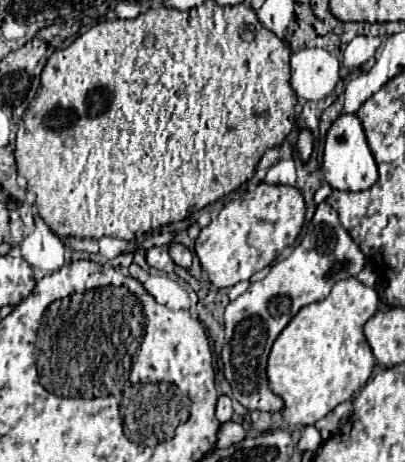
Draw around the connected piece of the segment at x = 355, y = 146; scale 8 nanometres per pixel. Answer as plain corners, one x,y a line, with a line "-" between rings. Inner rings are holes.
341,114
329,128
325,140
325,156
323,156
323,174
331,188
337,190
367,190
377,182
377,164
373,152
369,150
363,126
355,114

